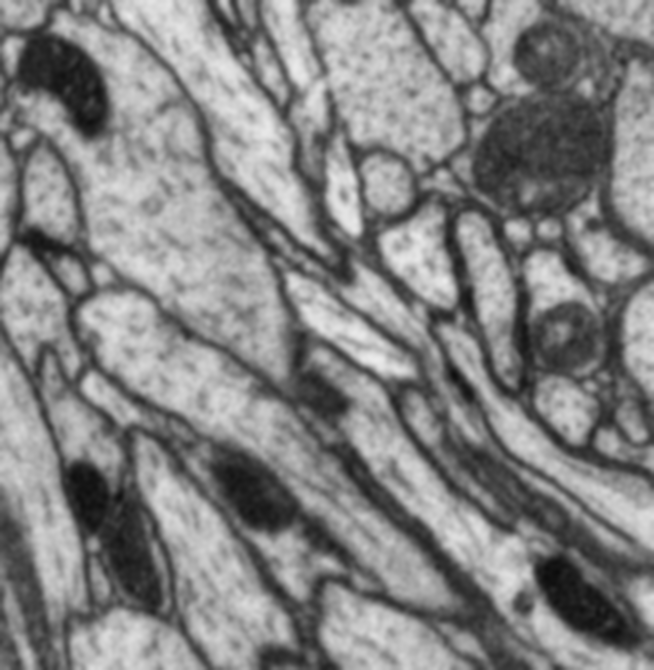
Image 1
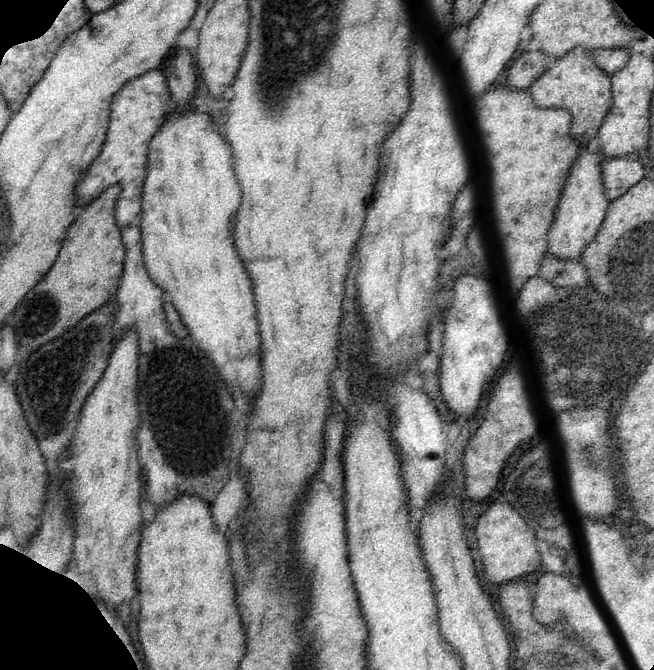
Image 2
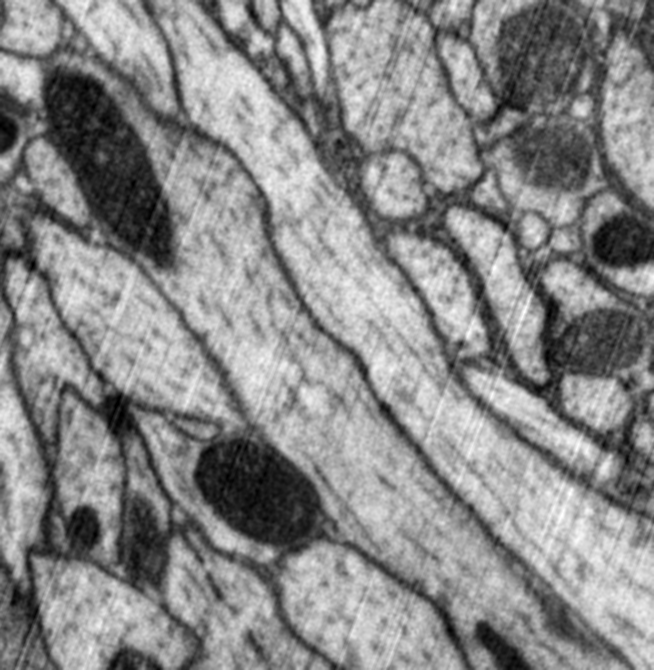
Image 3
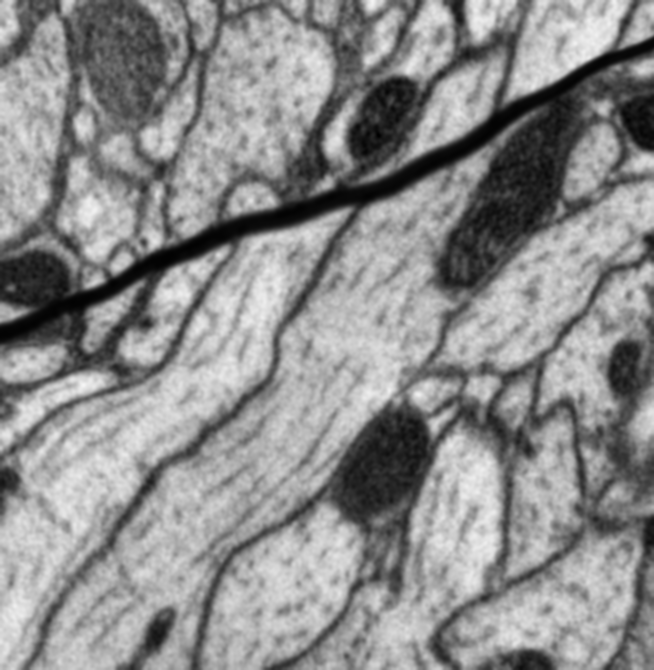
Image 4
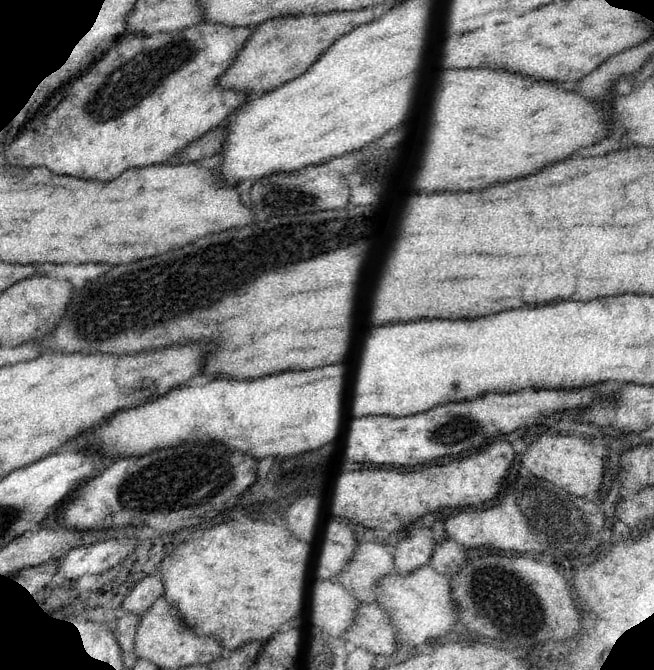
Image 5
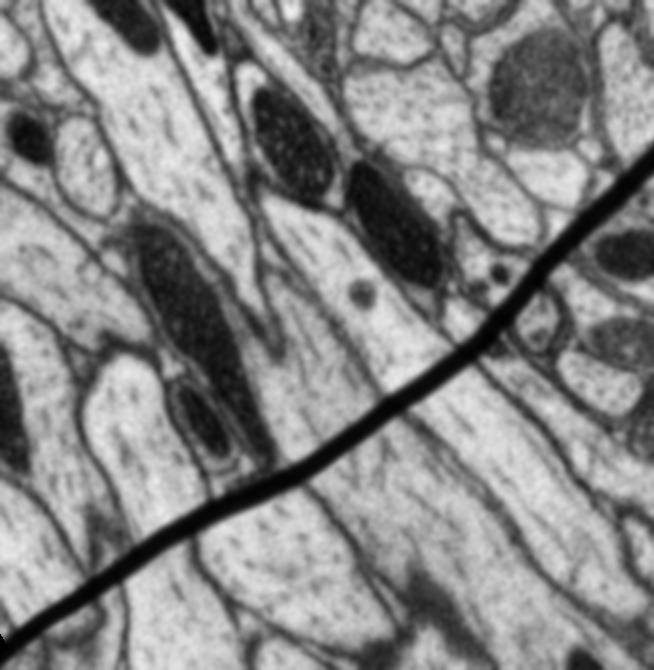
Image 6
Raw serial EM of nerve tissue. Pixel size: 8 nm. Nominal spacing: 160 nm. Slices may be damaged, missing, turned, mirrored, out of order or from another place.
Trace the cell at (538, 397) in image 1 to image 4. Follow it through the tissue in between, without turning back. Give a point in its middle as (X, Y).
(24, 365)

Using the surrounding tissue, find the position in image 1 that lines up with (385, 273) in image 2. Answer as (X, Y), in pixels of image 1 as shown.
(331, 268)

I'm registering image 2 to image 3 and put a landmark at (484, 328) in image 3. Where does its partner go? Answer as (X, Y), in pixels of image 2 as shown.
(479, 420)

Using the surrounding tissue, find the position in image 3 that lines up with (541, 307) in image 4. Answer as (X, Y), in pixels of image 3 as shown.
(103, 324)

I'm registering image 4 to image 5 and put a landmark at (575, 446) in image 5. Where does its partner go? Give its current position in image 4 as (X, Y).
(27, 375)

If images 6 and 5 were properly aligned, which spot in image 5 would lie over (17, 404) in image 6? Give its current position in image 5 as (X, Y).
(151, 81)

